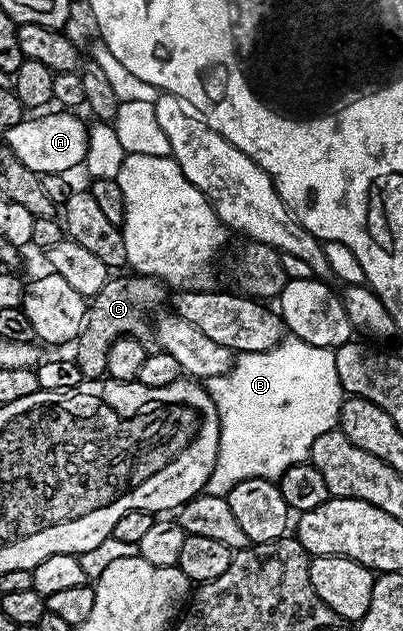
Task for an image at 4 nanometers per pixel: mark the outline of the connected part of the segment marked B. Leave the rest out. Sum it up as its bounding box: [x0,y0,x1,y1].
[203,334,343,497]

